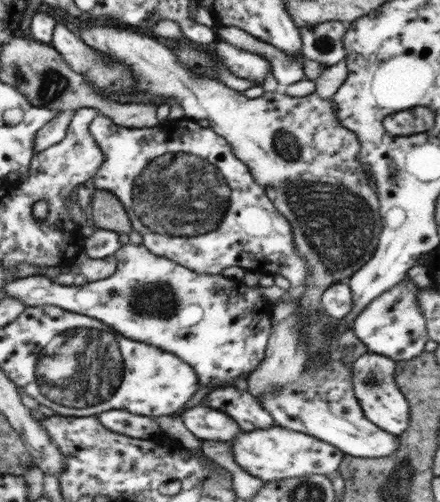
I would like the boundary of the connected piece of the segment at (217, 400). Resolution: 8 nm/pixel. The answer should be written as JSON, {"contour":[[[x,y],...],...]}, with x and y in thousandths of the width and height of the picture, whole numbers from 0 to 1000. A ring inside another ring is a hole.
{"contour":[[[520,765],[520,771],[498,771],[480,779],[466,803],[484,815],[502,815],[530,827],[530,835],[539,835],[552,859],[580,859],[623,849],[623,835],[602,813],[593,811],[584,789],[570,791],[557,779],[548,783],[534,775],[534,767],[525,771]]]}

